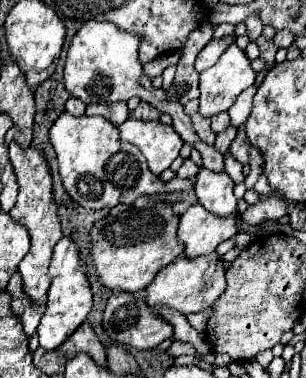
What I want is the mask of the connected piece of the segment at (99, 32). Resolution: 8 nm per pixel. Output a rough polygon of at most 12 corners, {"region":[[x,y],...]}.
{"region":[[88,20],[76,32],[64,86],[84,104],[150,102],[174,120],[208,170],[222,154],[192,132],[182,106],[154,90],[140,36]]}

